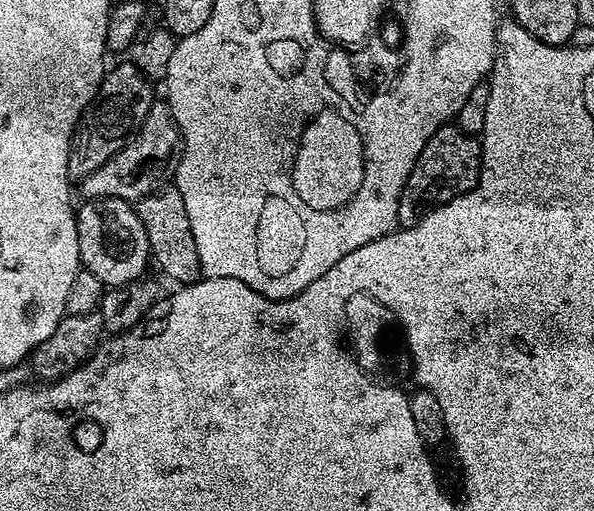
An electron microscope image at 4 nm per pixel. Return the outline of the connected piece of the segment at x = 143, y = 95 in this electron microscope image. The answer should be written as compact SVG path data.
M135 62L116 64L104 73L104 80L92 103L84 110L82 123L74 137L75 147L80 147L80 157L69 155L68 175L83 178L94 174L102 162L106 162L117 150L124 147L132 133L139 128L154 102L152 96L153 81L144 76Z

